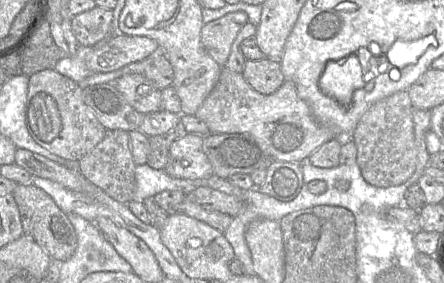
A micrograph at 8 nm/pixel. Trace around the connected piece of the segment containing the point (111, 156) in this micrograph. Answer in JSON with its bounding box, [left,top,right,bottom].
[78,129,136,204]

